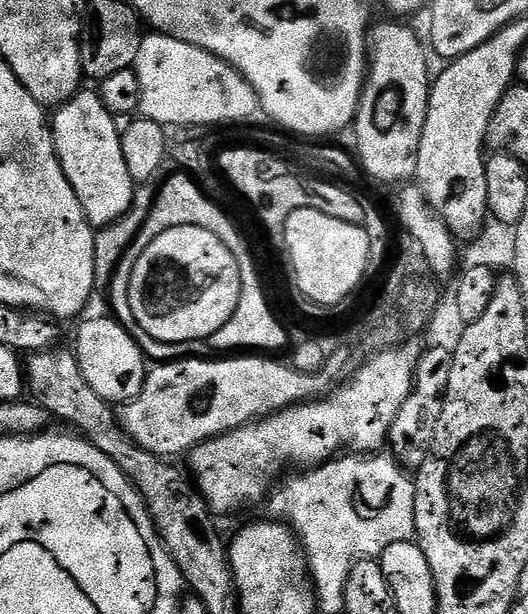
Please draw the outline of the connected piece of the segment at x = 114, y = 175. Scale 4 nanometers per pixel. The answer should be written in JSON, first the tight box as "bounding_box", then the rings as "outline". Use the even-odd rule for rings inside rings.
{"bounding_box":[51,88,135,226],"outline":[[[88,88],[74,94],[64,106],[56,107],[54,114],[51,129],[57,159],[71,188],[75,188],[75,196],[79,196],[79,204],[83,204],[90,226],[111,225],[131,208],[135,189],[131,172],[127,172],[127,160],[123,160],[116,117],[104,107],[99,94]]]}

